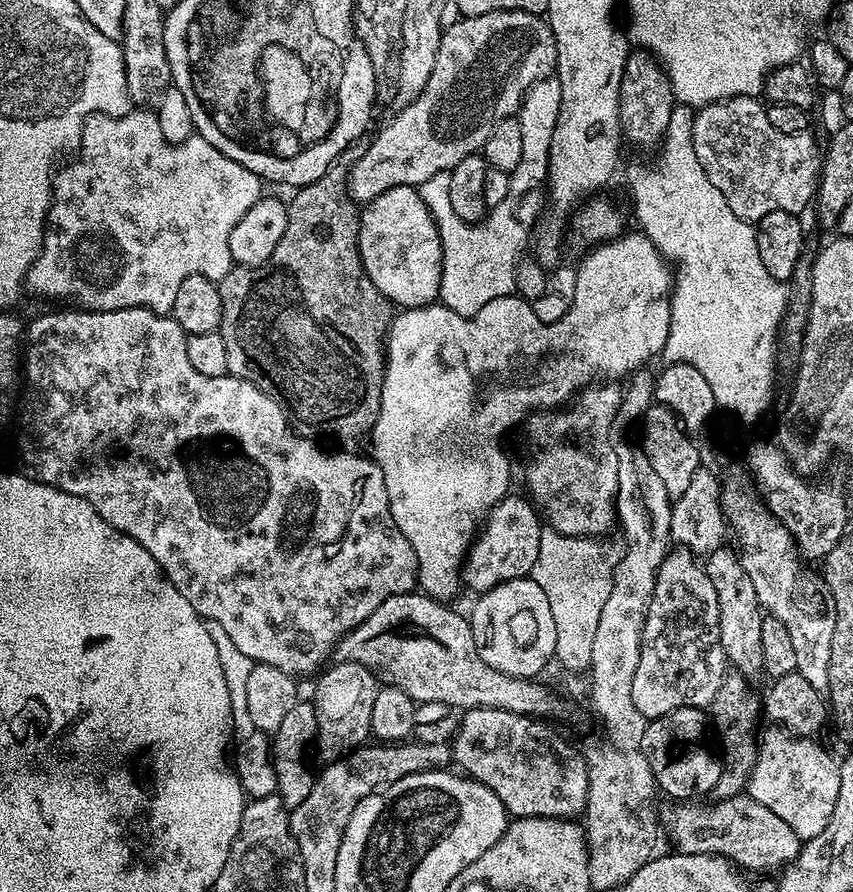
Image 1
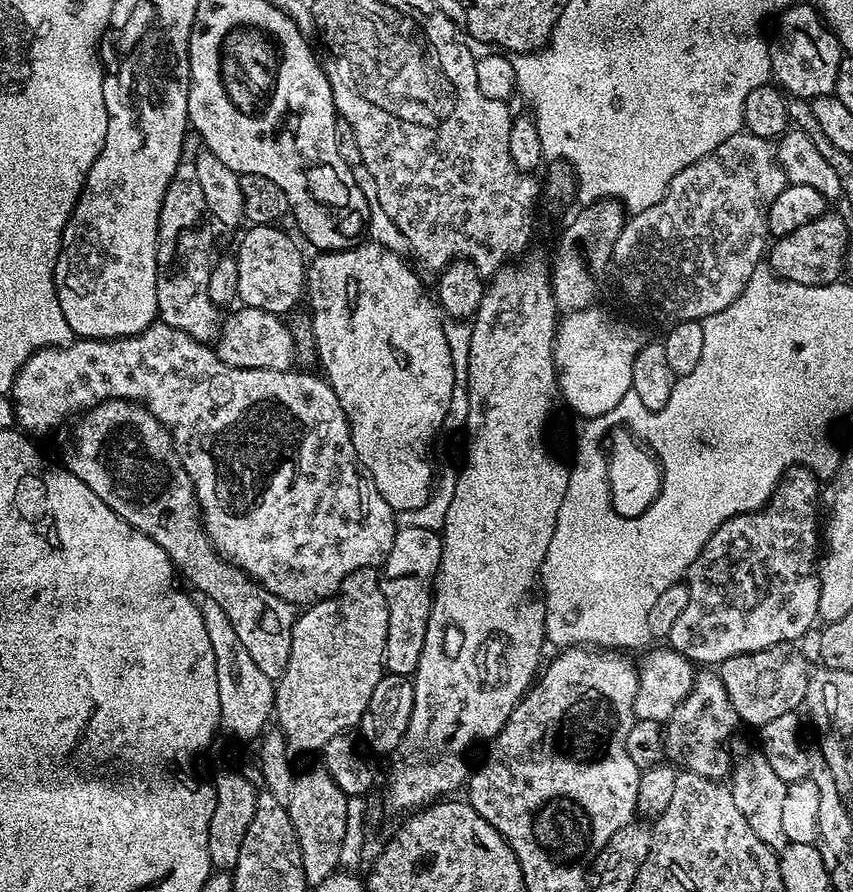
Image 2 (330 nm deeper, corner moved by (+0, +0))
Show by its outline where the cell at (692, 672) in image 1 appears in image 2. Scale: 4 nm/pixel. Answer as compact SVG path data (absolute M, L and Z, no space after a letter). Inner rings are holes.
M700 670L690 694L674 710L664 728L664 750L667 759L683 771L693 772L707 780L723 781L732 771L732 741L738 717L728 701L719 671Z

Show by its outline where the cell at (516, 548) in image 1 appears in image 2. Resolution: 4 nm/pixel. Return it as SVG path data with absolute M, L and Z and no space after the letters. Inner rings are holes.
M420 526L397 527L396 537L378 572L380 589L388 607L384 666L394 675L415 677L418 658L426 642L426 626L432 613L434 581L440 575L440 559L444 542L439 531Z

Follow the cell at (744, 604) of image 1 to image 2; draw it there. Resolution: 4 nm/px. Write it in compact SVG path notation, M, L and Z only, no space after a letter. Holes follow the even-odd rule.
M740 738L732 741L732 771L730 773L730 787L734 803L746 818L750 830L762 840L762 842L773 850L783 850L788 847L786 829L782 827L782 809L788 785L774 774L770 762L766 762L766 754L760 751L748 740Z

